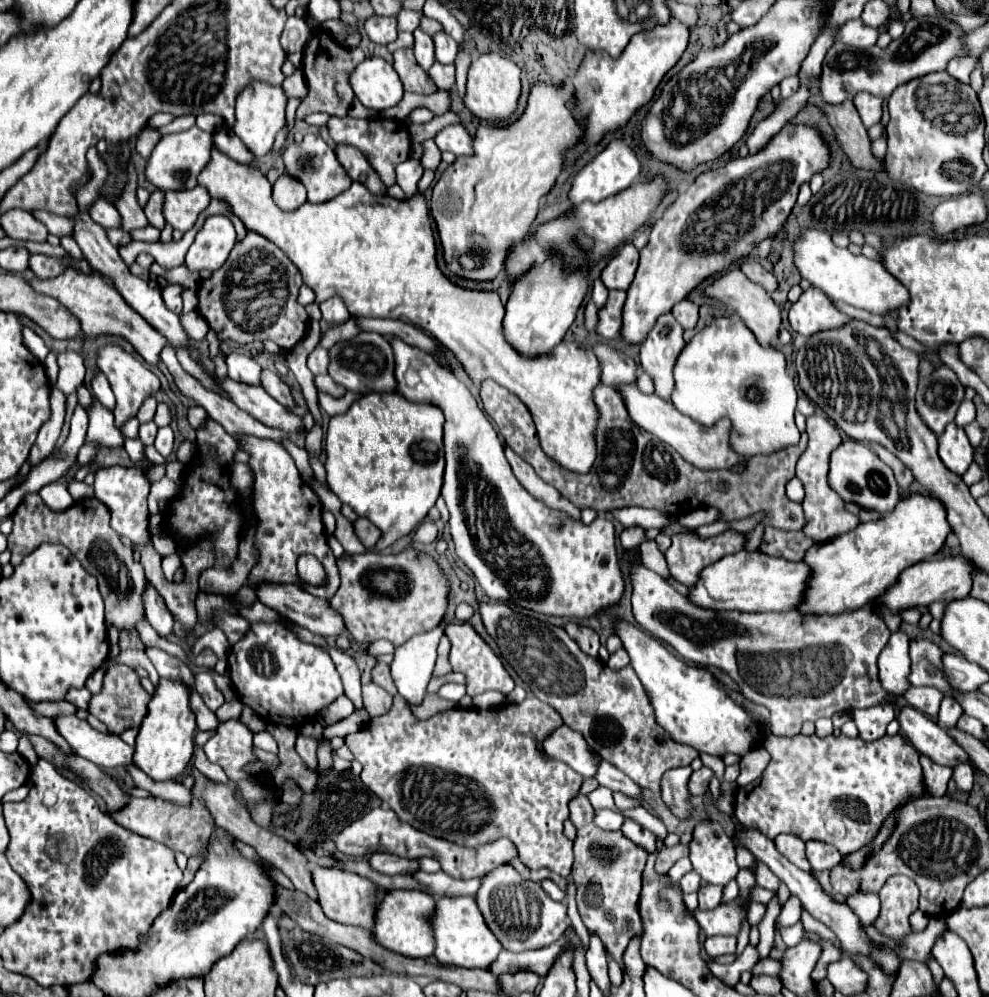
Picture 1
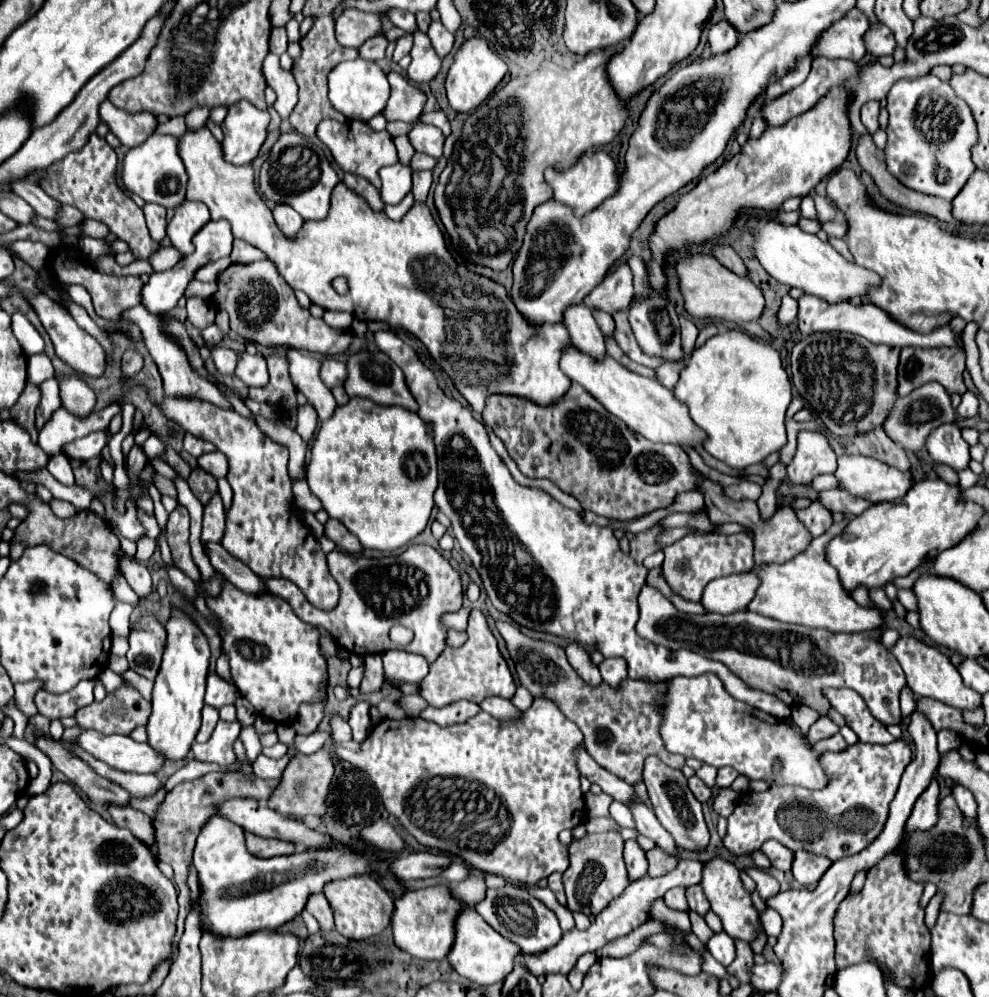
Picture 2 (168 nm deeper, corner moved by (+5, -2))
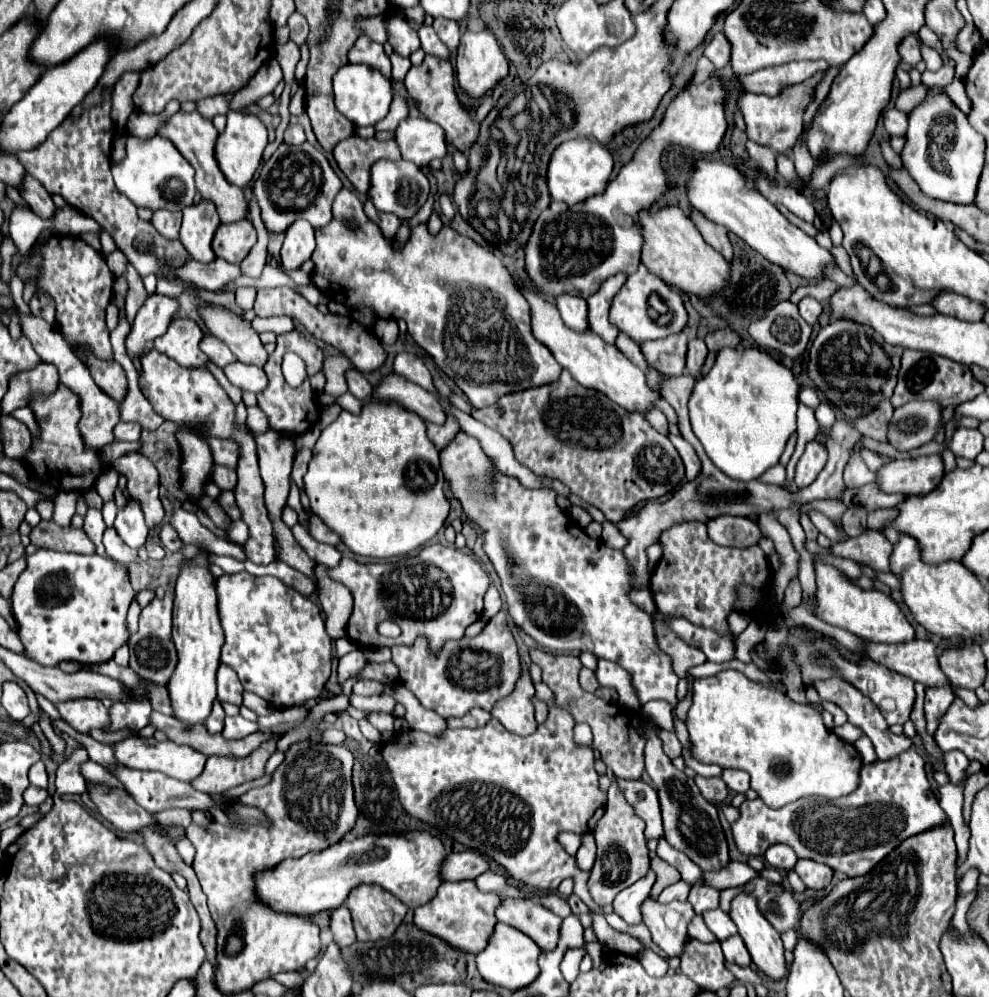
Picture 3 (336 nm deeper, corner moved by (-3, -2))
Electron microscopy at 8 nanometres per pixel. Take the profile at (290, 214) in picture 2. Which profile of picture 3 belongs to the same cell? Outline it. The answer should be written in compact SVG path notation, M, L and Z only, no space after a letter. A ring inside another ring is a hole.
M298 219L288 227L282 245L282 267L286 271L298 271L302 263L310 259L314 251L314 229L304 219Z

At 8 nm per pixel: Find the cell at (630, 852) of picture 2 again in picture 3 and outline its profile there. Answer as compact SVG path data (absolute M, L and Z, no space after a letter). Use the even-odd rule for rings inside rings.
M650 871L644 879L636 881L632 887L620 891L620 895L614 899L614 911L628 923L628 925L638 925L642 921L640 915L640 905L644 903L644 899L650 897L650 889L654 885L656 877Z

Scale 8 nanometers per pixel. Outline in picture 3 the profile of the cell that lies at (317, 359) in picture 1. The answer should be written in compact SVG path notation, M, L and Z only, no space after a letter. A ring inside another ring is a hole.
M356 369L348 371L348 373L346 373L346 381L348 381L348 391L350 391L356 399L364 401L366 397L372 395L372 385L366 381L366 377L364 377L360 371L356 371Z

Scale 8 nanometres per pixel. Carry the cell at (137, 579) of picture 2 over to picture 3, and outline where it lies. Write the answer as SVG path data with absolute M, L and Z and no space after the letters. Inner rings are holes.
M106 529L104 531L102 543L106 547L108 557L112 557L112 559L116 559L120 563L136 563L138 561L138 555L132 555L132 551L128 551L128 547L124 547L124 543L120 543L120 539L118 539L114 529Z

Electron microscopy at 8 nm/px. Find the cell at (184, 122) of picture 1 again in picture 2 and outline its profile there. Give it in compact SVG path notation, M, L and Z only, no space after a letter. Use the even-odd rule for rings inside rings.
M200 107L200 109L196 109L196 111L190 111L188 115L186 115L186 129L188 131L198 131L198 129L202 129L204 127L204 123L206 123L206 119L208 119L208 113L210 113L210 109L208 107Z

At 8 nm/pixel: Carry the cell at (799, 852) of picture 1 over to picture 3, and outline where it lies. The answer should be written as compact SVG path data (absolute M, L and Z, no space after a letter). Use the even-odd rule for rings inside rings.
M772 845L764 853L764 859L768 861L768 865L772 865L774 869L780 869L780 871L792 869L796 865L796 861L798 861L796 859L796 853L788 845Z

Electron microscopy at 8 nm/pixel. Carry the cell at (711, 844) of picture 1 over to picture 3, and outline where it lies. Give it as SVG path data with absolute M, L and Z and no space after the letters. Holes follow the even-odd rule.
M738 895L734 901L732 901L732 911L730 911L730 917L732 921L736 923L738 927L738 933L740 937L744 939L750 955L752 955L752 961L754 965L762 971L762 975L766 975L768 979L772 981L782 981L788 977L788 963L784 959L784 945L782 945L782 939L780 939L780 933L764 919L764 915L760 915L758 907L756 907L756 901L750 899L750 895Z

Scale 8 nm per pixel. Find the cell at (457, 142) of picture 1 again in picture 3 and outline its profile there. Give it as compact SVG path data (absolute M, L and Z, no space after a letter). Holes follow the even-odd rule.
M402 119L394 129L394 141L398 141L402 159L420 167L426 167L432 159L442 159L446 155L444 131L428 119Z

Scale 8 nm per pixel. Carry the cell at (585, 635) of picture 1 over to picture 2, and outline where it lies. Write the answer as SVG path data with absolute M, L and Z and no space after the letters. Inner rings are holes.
M568 643L566 645L566 655L568 655L568 661L572 663L572 667L576 669L576 673L586 681L586 683L600 683L602 677L600 677L600 671L598 671L598 665L590 659L590 653L578 645L578 643Z

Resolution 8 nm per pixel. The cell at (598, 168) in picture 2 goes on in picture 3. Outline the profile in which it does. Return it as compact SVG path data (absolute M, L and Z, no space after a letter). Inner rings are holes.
M572 139L558 145L550 157L548 163L548 189L552 201L562 201L566 205L574 205L578 201L584 201L592 195L600 195L610 179L612 173L612 153L606 145L594 141L594 139Z

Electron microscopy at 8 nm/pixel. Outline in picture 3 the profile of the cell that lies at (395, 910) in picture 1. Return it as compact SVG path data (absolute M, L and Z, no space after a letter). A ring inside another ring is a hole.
M444 881L436 899L416 909L414 923L424 931L432 931L432 935L440 935L440 939L448 939L448 943L452 943L452 947L460 947L460 951L480 953L494 933L498 923L496 909L500 905L502 897L498 893L484 893L474 881Z

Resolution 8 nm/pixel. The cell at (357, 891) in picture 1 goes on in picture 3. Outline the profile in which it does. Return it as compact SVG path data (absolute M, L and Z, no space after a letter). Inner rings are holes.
M378 885L356 887L346 901L352 911L354 929L360 941L378 941L394 935L408 907Z

